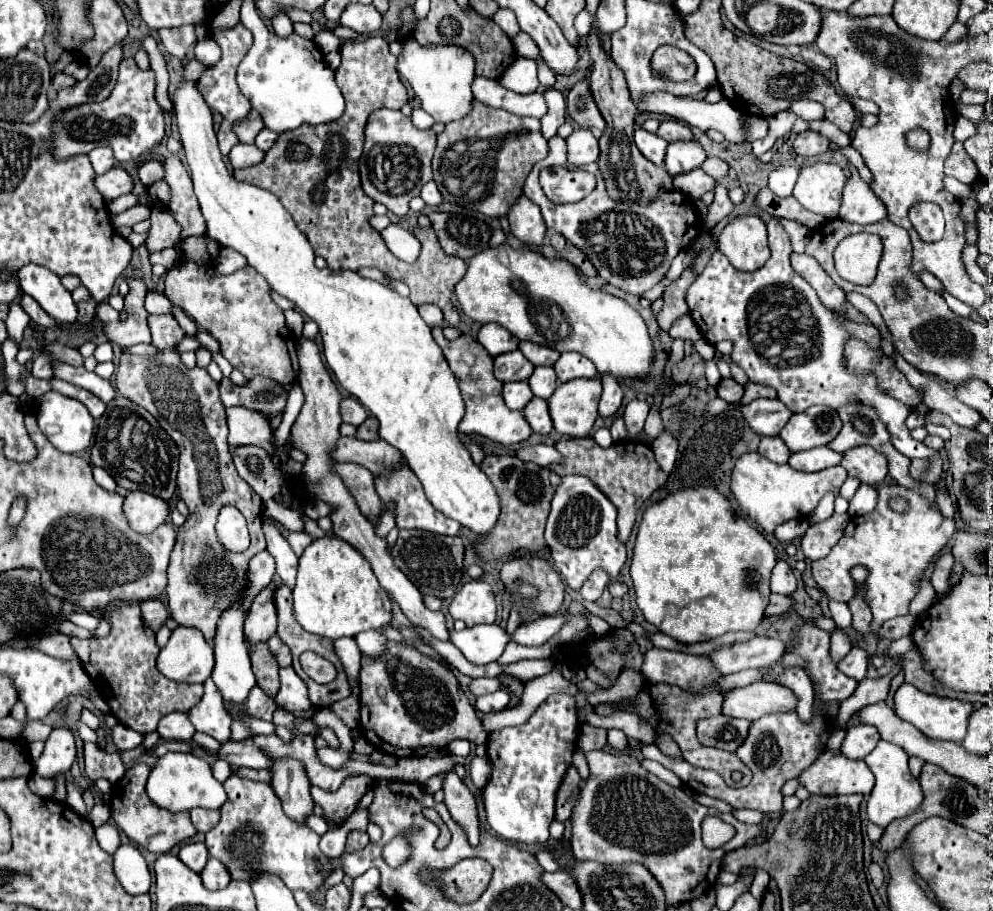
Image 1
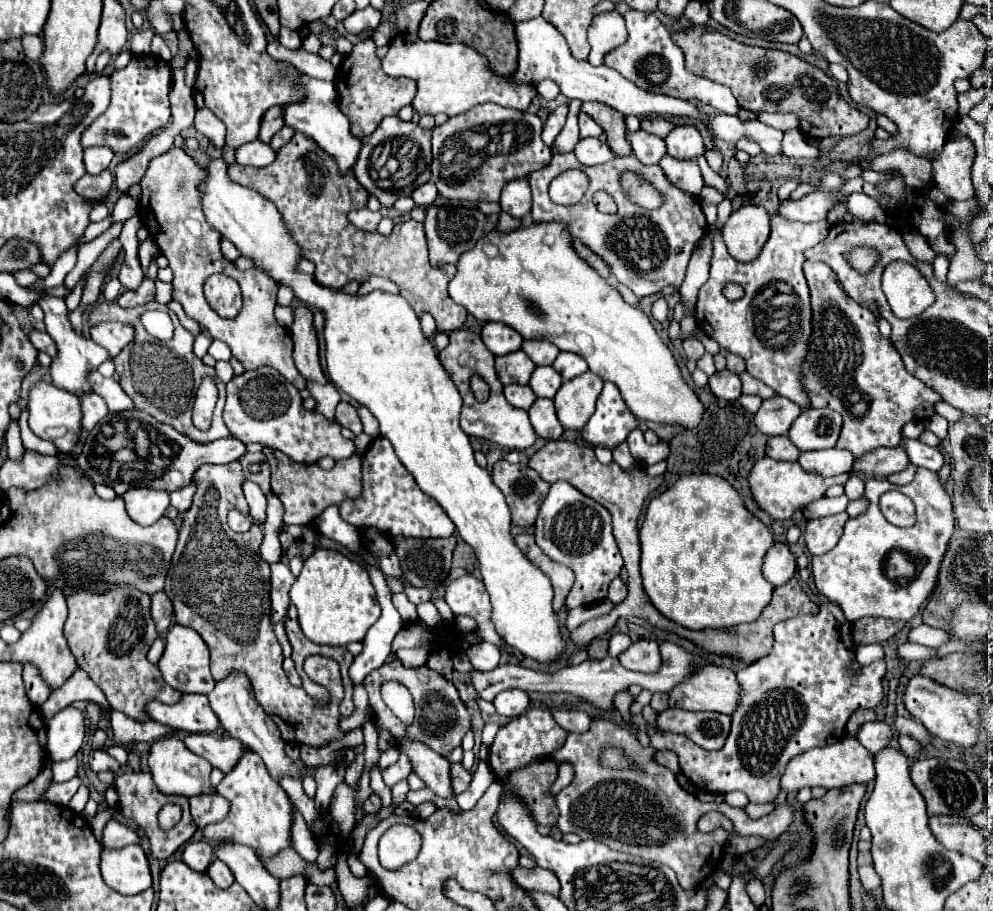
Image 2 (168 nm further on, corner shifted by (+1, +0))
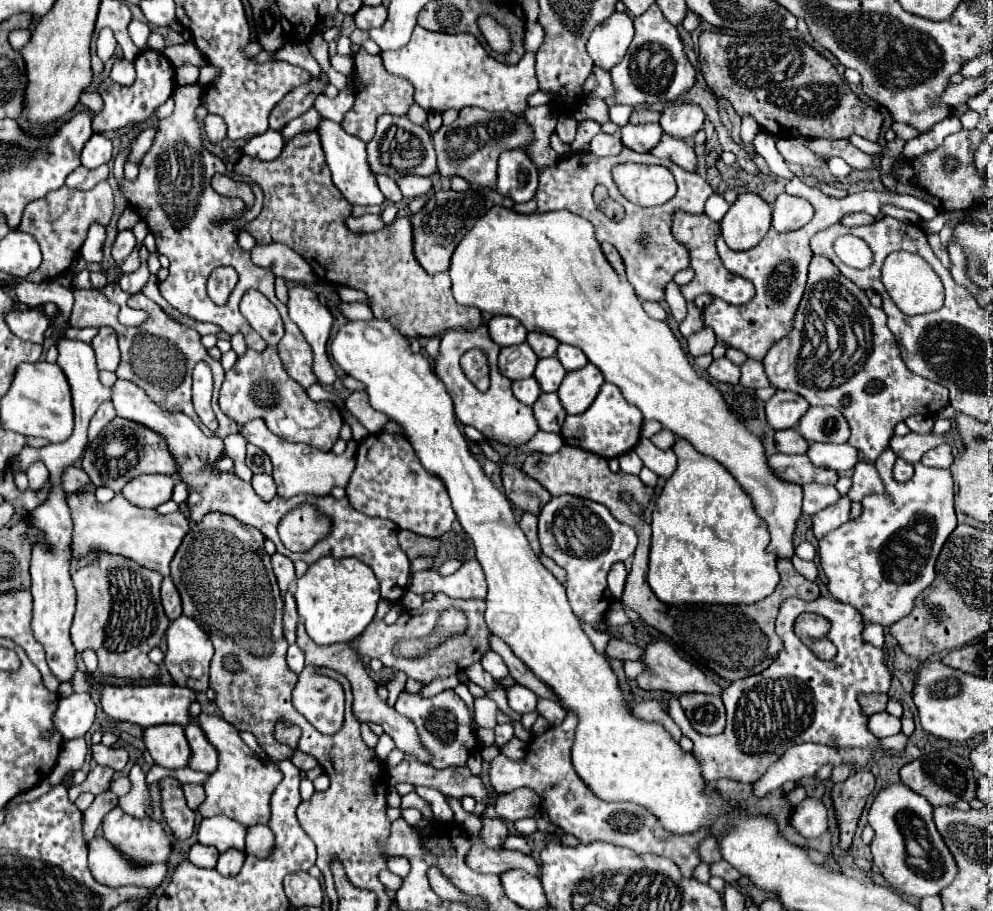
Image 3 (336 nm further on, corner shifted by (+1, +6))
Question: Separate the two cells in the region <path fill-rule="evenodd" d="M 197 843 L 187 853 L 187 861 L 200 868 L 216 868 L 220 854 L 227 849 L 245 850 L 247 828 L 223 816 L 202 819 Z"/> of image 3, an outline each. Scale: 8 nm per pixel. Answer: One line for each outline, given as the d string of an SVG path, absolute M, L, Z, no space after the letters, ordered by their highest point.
M223 816L204 818L199 825L197 843L215 847L221 854L227 849L245 850L245 825Z
M195 843L187 853L187 861L200 868L216 868L220 854L215 847Z

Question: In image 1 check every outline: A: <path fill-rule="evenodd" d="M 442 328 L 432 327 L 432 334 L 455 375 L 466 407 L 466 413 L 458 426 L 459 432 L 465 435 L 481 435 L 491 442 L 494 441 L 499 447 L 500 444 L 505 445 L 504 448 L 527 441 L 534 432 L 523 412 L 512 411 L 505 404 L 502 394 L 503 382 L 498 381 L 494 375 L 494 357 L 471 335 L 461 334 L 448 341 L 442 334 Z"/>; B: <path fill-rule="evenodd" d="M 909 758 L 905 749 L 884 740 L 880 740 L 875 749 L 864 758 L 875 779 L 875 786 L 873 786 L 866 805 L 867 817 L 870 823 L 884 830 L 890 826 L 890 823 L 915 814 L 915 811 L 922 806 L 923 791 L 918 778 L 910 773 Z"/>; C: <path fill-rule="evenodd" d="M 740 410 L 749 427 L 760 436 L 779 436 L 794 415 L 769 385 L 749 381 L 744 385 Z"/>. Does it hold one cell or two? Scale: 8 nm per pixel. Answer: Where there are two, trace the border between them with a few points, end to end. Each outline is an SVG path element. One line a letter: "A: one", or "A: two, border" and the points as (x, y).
A: one
B: one
C: two, border (777, 398), (760, 397), (741, 405)

